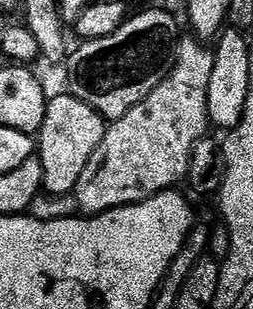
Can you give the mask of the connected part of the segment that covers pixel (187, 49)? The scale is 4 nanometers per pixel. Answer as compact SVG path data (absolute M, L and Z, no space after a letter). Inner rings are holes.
M194 36L180 37L175 66L169 77L157 84L157 88L153 88L153 92L149 92L147 99L137 104L137 108L108 125L97 152L93 152L89 164L85 164L85 172L81 172L81 180L74 193L80 211L94 216L102 214L104 210L116 210L118 206L134 206L136 202L152 198L162 190L178 187L178 182L182 183L186 179L193 148L208 133L207 97L214 63L215 52L210 45Z

